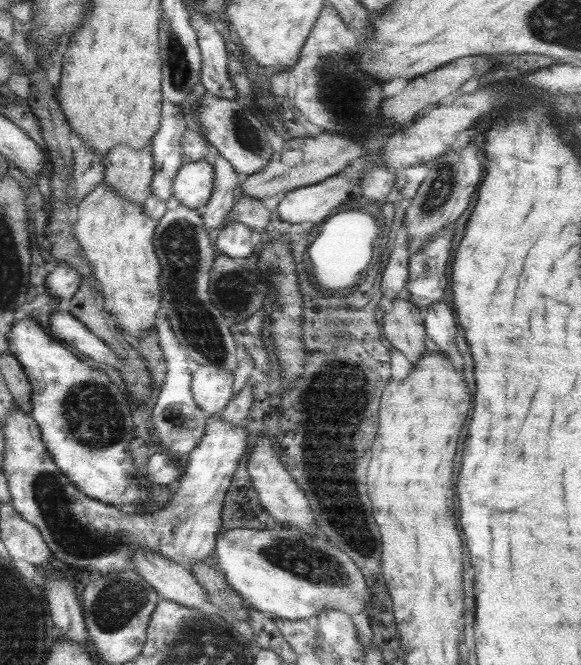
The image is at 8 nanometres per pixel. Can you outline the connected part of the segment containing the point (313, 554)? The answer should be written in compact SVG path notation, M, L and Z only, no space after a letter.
M280 527L278 530L231 528L229 530L221 530L218 533L213 552L217 566L221 568L226 583L242 598L243 602L246 603L249 608L253 608L265 615L272 616L273 618L281 618L281 620L305 620L305 618L309 618L309 616L317 616L322 610L326 609L337 610L348 616L363 612L363 610L368 608L370 590L367 588L363 576L361 576L361 571L353 564L353 560L351 560L349 556L345 556L345 552L341 552L339 548L327 544L329 540L323 540L323 538L319 538L317 534L319 534L319 531L313 535L309 535L291 527Z

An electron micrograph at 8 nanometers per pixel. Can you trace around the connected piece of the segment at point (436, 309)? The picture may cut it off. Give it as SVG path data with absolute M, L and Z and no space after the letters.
M435 302L427 306L427 314L422 318L427 351L439 350L449 354L453 350L453 334L455 334L455 318L451 305L447 302Z

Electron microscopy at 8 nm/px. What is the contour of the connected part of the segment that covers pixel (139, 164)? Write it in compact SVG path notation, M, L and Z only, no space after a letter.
M114 146L101 159L103 178L127 202L141 204L149 195L149 183L153 174L150 147L129 148Z

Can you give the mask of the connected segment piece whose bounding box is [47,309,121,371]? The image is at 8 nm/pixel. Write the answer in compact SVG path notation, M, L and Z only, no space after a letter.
M57 309L48 320L47 332L61 344L68 346L83 359L91 359L99 364L108 364L118 368L118 356L98 336L91 334L87 327L76 320L69 312Z

